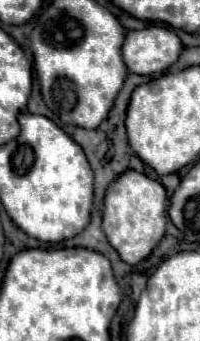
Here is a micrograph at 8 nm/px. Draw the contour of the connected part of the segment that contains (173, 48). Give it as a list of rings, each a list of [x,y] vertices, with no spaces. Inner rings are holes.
[[[149,26],[143,30],[127,32],[123,42],[123,60],[133,74],[157,74],[165,72],[173,62],[177,62],[183,44],[171,28]]]

